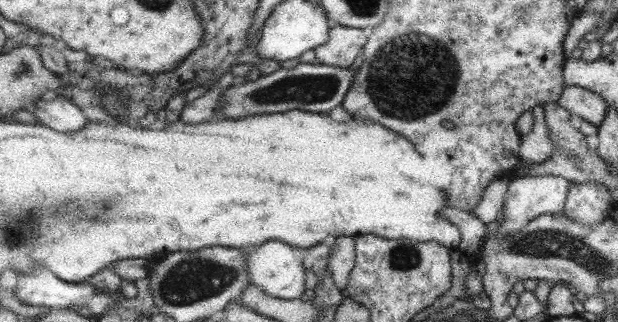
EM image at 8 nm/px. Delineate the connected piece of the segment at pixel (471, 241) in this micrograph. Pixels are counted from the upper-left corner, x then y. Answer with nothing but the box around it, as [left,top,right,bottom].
[439,206,488,255]

